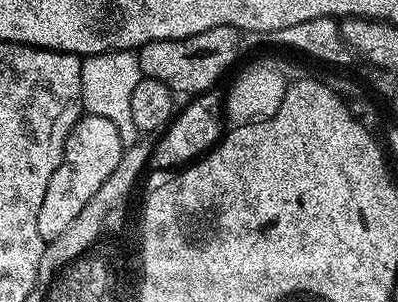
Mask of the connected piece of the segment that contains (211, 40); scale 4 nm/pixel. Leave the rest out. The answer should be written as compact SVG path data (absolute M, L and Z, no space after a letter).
M229 26L214 27L205 33L197 33L193 37L184 39L146 43L137 51L141 73L143 78L161 81L161 85L165 85L180 96L202 95L204 91L210 91L216 86L215 82L230 69L235 54L240 54L239 39L240 32Z

